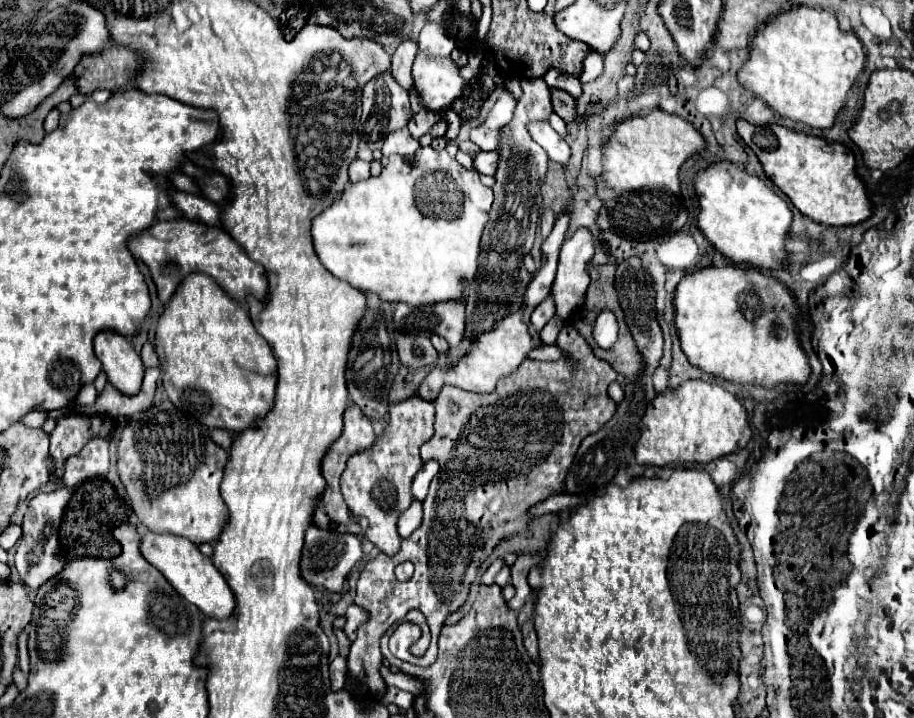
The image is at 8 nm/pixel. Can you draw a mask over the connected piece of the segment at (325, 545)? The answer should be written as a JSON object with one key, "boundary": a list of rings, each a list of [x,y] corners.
{"boundary":[[[311,526],[305,534],[303,558],[301,558],[301,574],[313,586],[323,586],[331,592],[341,592],[345,576],[361,558],[361,540],[355,534],[339,534],[335,530],[321,530]]]}

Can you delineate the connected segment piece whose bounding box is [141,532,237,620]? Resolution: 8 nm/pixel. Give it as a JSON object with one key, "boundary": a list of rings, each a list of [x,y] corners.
{"boundary":[[[145,532],[143,540],[141,540],[141,554],[145,556],[145,560],[149,564],[153,564],[171,582],[171,586],[175,586],[175,590],[179,590],[179,594],[185,600],[195,604],[207,618],[225,620],[225,618],[233,616],[233,612],[237,608],[235,594],[229,588],[229,584],[225,582],[223,574],[213,566],[211,558],[207,558],[199,552],[199,546],[195,546],[193,542],[189,542],[187,538],[181,538],[181,536]]]}

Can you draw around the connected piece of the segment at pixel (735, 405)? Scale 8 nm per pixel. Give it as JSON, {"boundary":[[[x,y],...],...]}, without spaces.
{"boundary":[[[689,380],[671,392],[657,394],[647,406],[635,458],[641,466],[665,466],[675,462],[709,464],[721,456],[743,450],[751,438],[753,430],[747,422],[747,410],[733,394],[717,384]]]}

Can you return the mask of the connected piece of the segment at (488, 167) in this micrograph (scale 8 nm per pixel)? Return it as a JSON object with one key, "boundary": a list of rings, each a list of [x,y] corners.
{"boundary":[[[481,152],[479,156],[475,156],[473,162],[475,162],[475,168],[479,174],[495,176],[497,164],[499,164],[499,152]]]}

